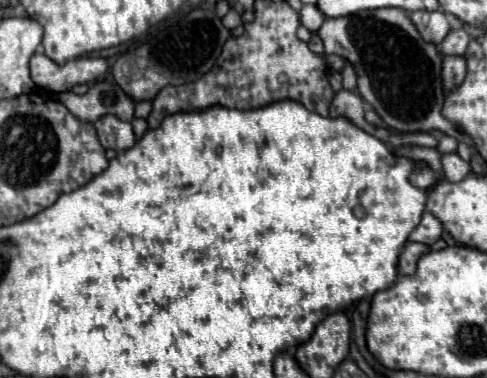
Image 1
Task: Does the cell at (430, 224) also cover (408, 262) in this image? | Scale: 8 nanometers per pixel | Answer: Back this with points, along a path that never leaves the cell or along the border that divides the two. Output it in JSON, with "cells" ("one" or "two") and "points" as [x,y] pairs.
{"cells":"two","points":[[409,241],[430,245]]}

